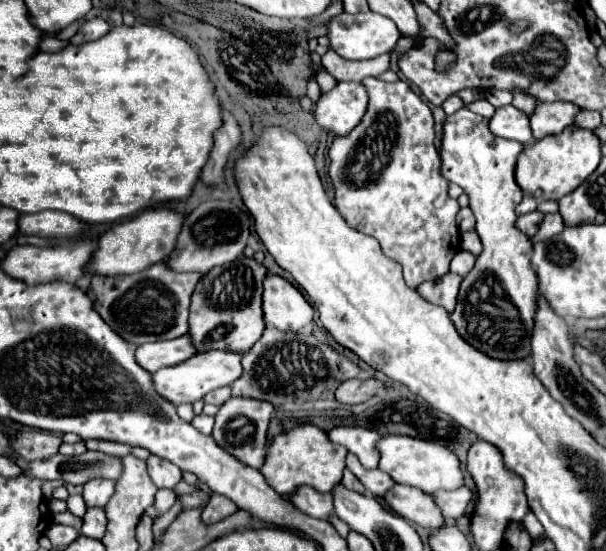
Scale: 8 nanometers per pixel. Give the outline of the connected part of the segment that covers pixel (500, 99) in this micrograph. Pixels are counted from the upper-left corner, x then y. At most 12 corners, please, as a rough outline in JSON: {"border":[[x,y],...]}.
{"border":[[485,92],[495,108],[511,104],[511,92]]}

